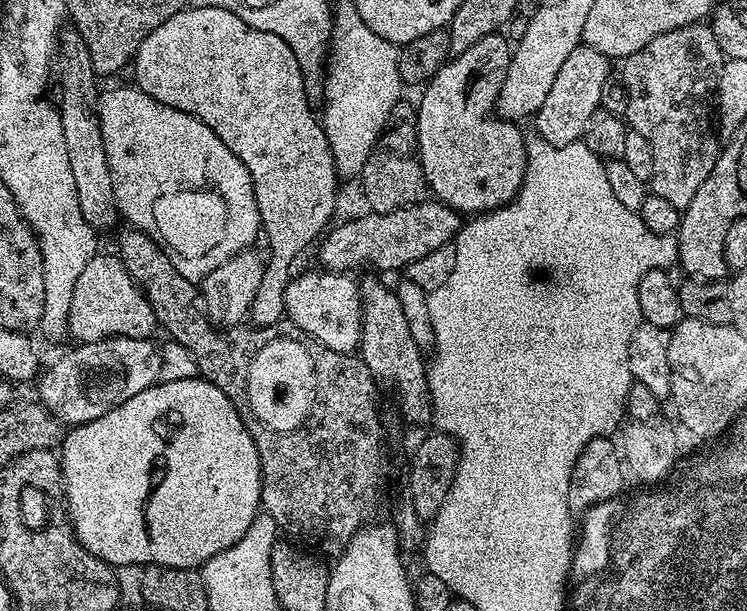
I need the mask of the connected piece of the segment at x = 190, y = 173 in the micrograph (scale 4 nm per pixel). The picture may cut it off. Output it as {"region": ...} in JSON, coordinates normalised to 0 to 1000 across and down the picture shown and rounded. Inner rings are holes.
{"region":[[[181,141],[150,144],[146,151],[141,149],[134,160],[134,193],[137,226],[141,229],[142,265],[146,268],[147,290],[151,293],[153,324],[159,352],[166,360],[171,358],[167,362],[175,372],[187,373],[199,383],[207,381],[213,398],[229,412],[233,435],[238,442],[238,448],[244,448],[244,455],[266,462],[273,457],[276,448],[281,448],[281,442],[297,435],[297,429],[303,429],[313,416],[336,408],[341,401],[337,398],[341,396],[343,385],[345,388],[349,385],[351,368],[348,345],[343,336],[343,313],[337,303],[337,288],[332,283],[332,273],[309,249],[303,239],[303,232],[297,232],[297,226],[292,226],[292,219],[286,219],[286,213],[281,213],[281,206],[276,206],[276,200],[270,200],[233,173],[222,173],[217,167],[212,167],[205,157]]]}

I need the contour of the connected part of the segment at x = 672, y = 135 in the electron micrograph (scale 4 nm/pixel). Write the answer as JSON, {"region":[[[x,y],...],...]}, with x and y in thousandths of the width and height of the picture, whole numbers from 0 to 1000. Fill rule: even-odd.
{"region":[[[938,36],[920,39],[878,59],[859,82],[854,82],[834,100],[833,126],[841,154],[838,201],[845,214],[859,219],[859,226],[870,232],[870,245],[876,245],[876,285],[870,296],[871,319],[892,324],[892,331],[912,344],[924,337],[936,308],[956,278],[957,265],[967,247],[967,231],[964,232],[959,224],[961,209],[954,190],[949,183],[932,180],[934,177],[932,170],[937,164],[932,160],[932,154],[937,154],[940,144],[953,141],[959,116],[963,116],[971,98],[969,85],[961,75],[961,62],[956,62],[952,44],[946,38]]]}

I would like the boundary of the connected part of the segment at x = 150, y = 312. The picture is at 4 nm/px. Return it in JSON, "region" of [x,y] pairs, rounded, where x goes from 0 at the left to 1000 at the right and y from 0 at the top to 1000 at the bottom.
{"region":[[[130,416],[120,422],[120,429],[115,429],[115,442],[110,442],[110,455],[104,455],[104,468],[99,471],[99,488],[96,489],[94,501],[94,514],[91,516],[91,540],[95,555],[102,560],[111,560],[119,563],[127,556],[137,556],[141,550],[167,550],[169,553],[190,553],[191,556],[199,555],[205,547],[203,542],[210,542],[212,532],[209,529],[209,516],[197,486],[193,484],[193,478],[182,465],[179,455],[169,442],[169,435],[161,426],[159,417],[150,416],[150,419],[138,419],[138,416]]]}

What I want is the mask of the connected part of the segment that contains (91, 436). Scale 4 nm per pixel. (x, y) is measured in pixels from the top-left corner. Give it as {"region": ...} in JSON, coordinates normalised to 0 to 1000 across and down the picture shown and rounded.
{"region":[[[272,619],[210,625],[202,635],[190,638],[190,645],[179,645],[179,651],[169,651],[163,664],[153,664],[153,671],[137,678],[137,684],[126,684],[126,691],[100,696],[87,712],[78,745],[84,773],[83,812],[88,820],[92,853],[102,869],[102,882],[115,900],[120,900],[120,907],[137,913],[151,926],[216,923],[234,930],[266,931],[281,913],[286,913],[286,907],[297,907],[308,894],[313,894],[313,887],[319,887],[319,881],[324,881],[324,874],[335,867],[340,848],[351,838],[348,810],[353,784],[345,730],[340,727],[335,704],[329,704],[319,671],[313,671],[313,658],[308,658],[308,651],[303,651],[303,645],[292,638],[292,632]]]}

